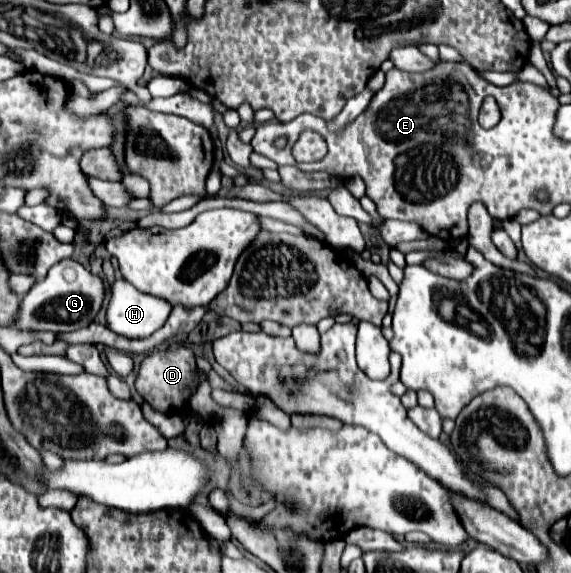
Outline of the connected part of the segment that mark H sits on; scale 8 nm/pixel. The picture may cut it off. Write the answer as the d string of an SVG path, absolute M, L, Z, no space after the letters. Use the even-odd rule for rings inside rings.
M117 279L111 285L111 299L107 305L107 327L113 333L119 333L129 339L145 339L145 337L153 335L167 321L169 313L171 313L171 305L167 301L161 301L159 297L137 291L125 279Z

